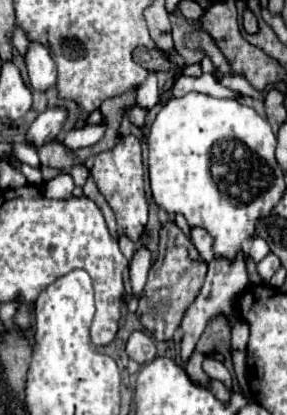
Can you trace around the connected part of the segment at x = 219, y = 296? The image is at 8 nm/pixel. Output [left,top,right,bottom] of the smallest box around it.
[181,251,249,361]

